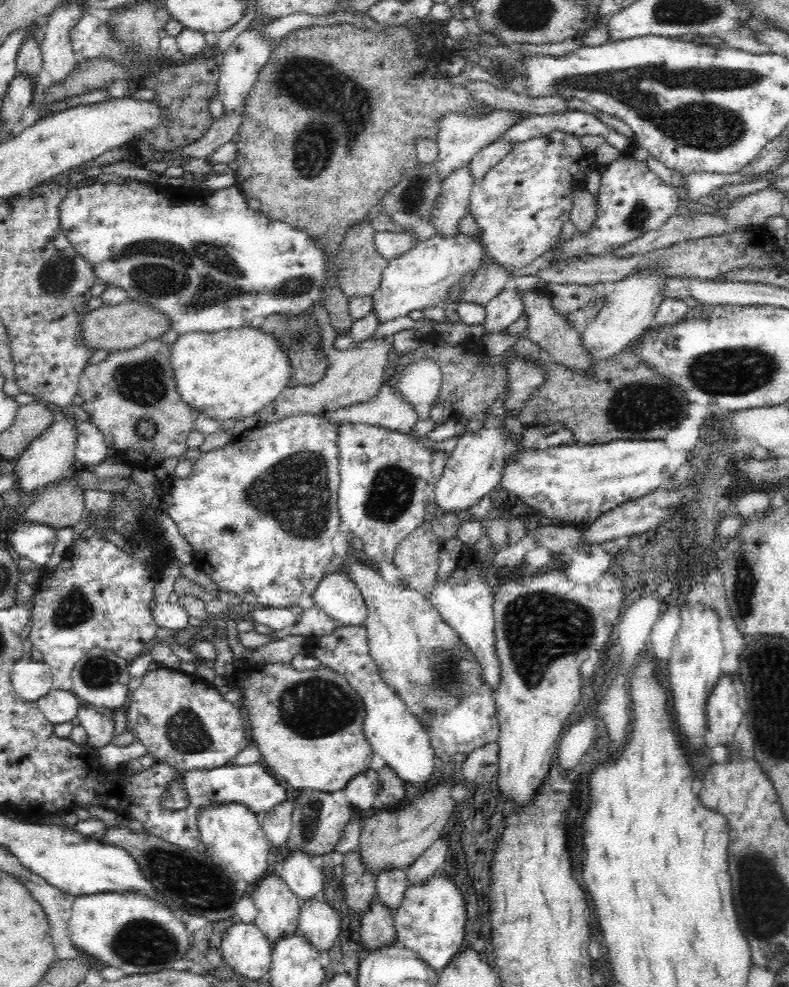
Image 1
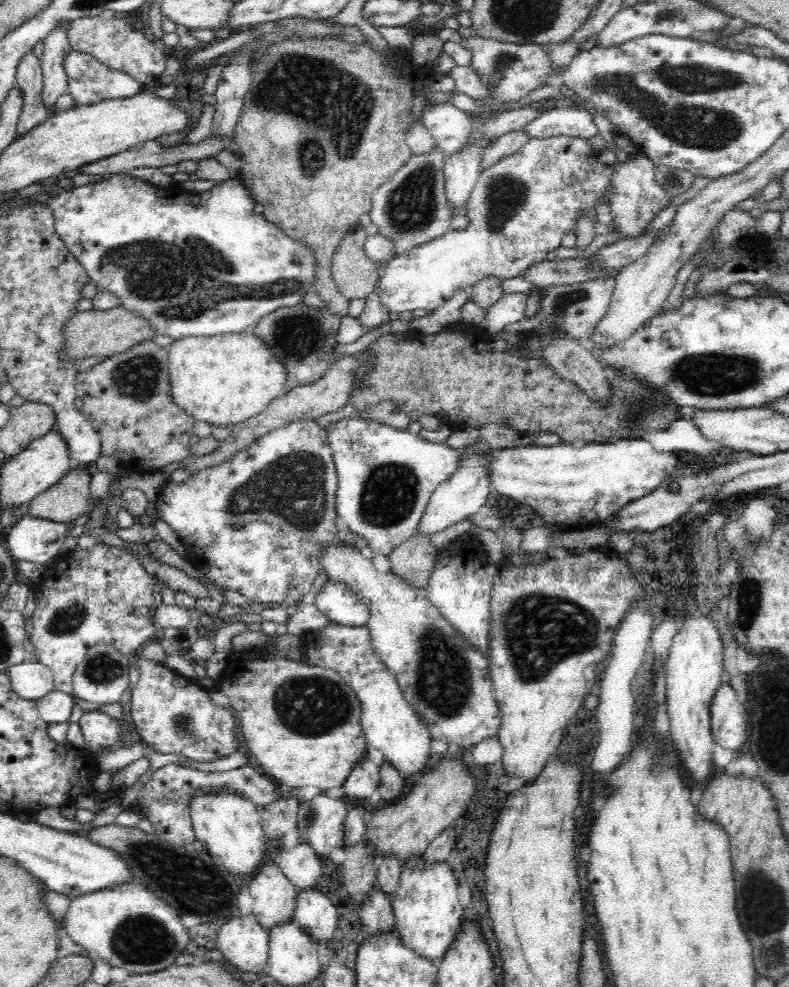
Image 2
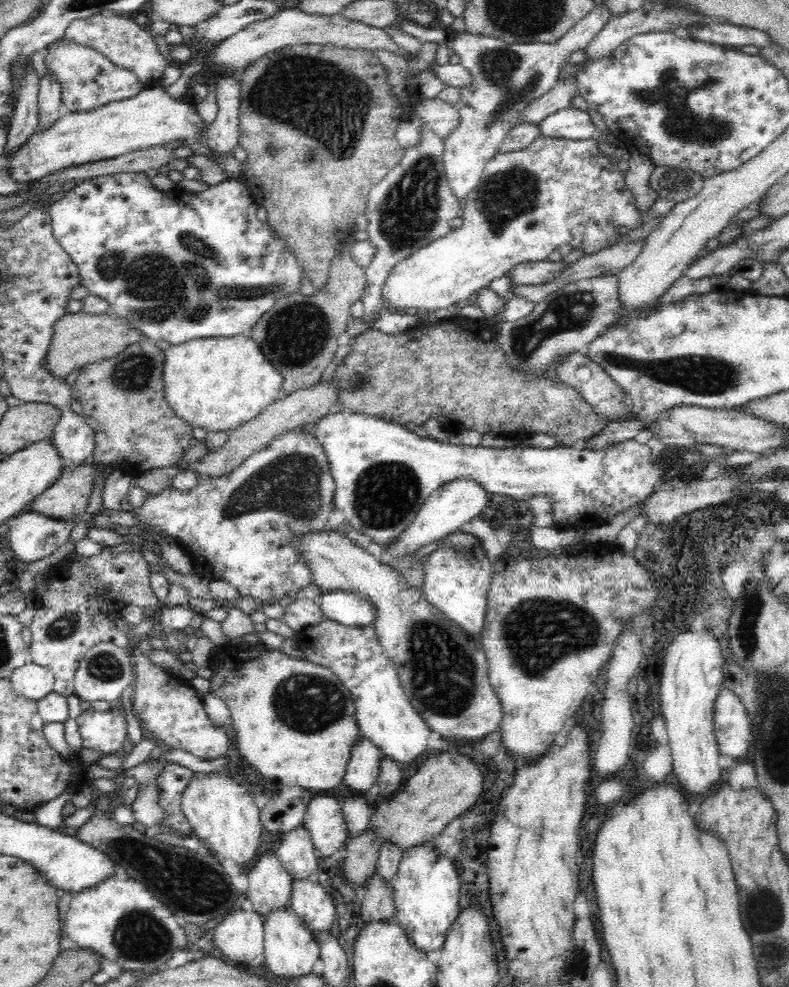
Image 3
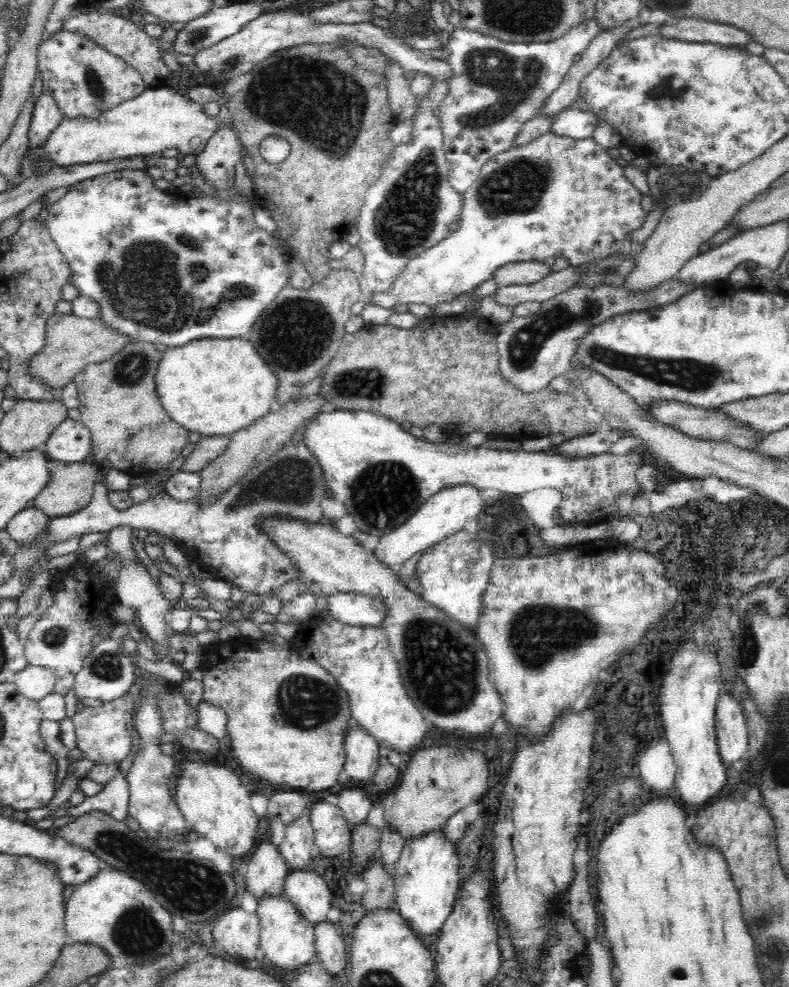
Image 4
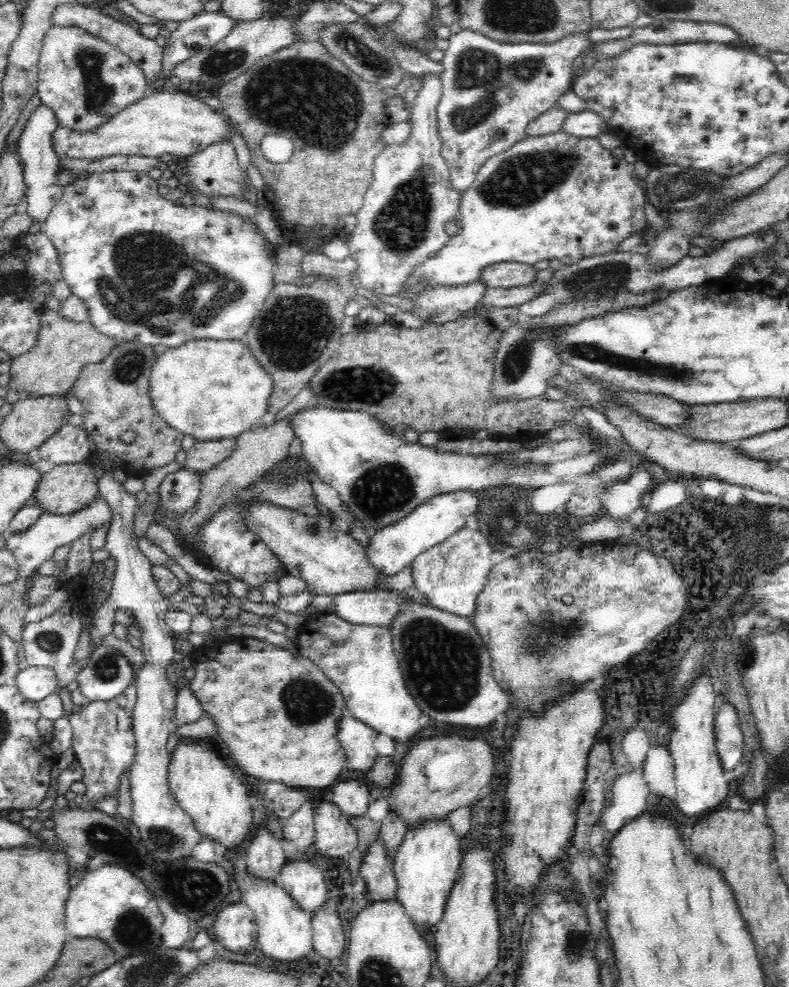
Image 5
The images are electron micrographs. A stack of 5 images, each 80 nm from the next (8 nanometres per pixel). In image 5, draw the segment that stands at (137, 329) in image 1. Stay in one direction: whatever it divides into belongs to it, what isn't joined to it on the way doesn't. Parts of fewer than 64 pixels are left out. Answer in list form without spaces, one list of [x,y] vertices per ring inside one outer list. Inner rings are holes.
[[[50,309],[40,314],[38,334],[32,349],[10,360],[9,388],[19,393],[20,399],[65,396],[72,392],[84,366],[100,362],[115,348],[115,340],[97,331],[90,322],[74,322]]]

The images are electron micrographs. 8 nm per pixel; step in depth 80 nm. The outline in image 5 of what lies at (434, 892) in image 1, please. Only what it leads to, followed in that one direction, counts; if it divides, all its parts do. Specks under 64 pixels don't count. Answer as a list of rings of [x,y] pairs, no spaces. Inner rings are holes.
[[[447,818],[426,821],[409,828],[393,858],[393,871],[397,881],[397,900],[410,916],[418,932],[432,930],[443,918],[448,894],[455,884],[461,855],[460,837],[453,831]]]

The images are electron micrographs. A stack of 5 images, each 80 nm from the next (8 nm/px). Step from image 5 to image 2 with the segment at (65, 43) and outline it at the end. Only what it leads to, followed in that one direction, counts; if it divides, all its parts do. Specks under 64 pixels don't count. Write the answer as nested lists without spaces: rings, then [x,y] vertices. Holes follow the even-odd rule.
[[[70,48],[70,52],[64,56],[62,67],[66,71],[67,92],[71,94],[72,107],[90,106],[100,101],[130,98],[145,89],[141,82],[124,71],[112,70],[91,54],[73,48]]]

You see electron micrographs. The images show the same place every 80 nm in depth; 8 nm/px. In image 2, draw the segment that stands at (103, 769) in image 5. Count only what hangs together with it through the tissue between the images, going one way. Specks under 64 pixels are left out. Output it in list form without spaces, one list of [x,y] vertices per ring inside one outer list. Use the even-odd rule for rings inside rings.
[[[98,709],[83,713],[78,723],[86,750],[96,752],[109,749],[120,740],[121,721]]]

